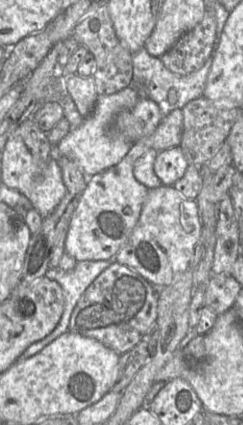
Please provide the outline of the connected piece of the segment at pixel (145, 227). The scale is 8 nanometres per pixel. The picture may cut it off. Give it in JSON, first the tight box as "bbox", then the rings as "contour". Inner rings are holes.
{"bbox":[115,186,202,287],"contour":[[[173,186],[148,189],[138,222],[115,260],[139,273],[148,282],[166,287],[189,268],[202,233],[198,205]]]}

